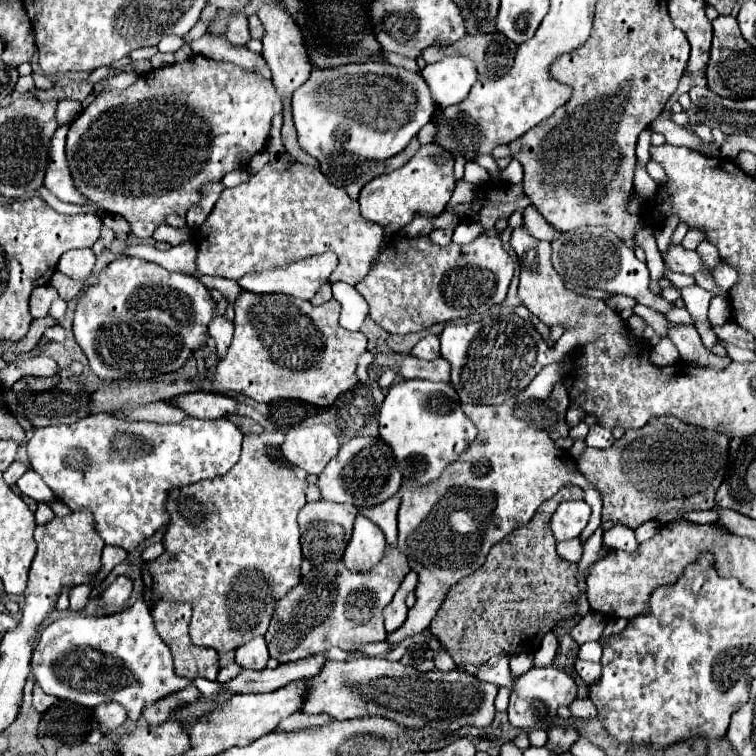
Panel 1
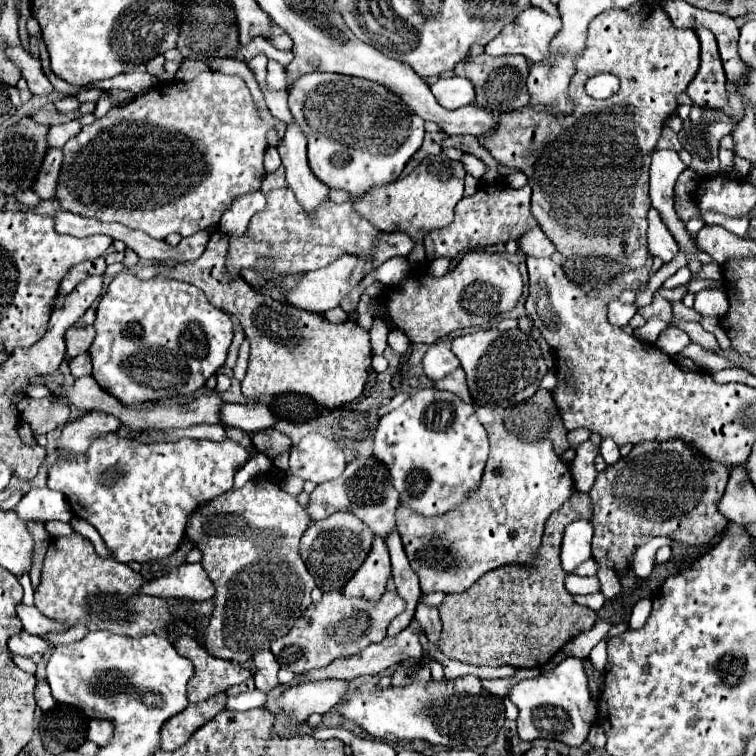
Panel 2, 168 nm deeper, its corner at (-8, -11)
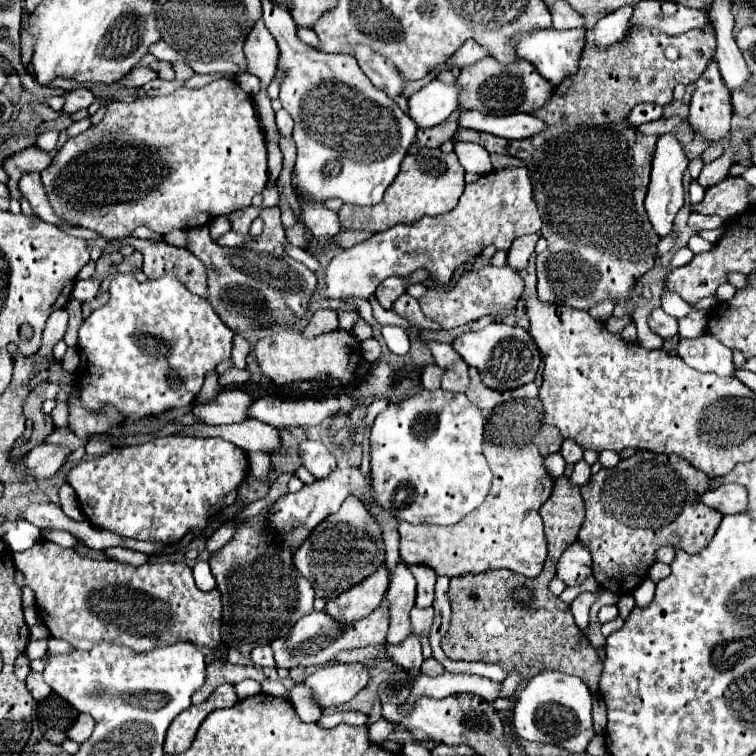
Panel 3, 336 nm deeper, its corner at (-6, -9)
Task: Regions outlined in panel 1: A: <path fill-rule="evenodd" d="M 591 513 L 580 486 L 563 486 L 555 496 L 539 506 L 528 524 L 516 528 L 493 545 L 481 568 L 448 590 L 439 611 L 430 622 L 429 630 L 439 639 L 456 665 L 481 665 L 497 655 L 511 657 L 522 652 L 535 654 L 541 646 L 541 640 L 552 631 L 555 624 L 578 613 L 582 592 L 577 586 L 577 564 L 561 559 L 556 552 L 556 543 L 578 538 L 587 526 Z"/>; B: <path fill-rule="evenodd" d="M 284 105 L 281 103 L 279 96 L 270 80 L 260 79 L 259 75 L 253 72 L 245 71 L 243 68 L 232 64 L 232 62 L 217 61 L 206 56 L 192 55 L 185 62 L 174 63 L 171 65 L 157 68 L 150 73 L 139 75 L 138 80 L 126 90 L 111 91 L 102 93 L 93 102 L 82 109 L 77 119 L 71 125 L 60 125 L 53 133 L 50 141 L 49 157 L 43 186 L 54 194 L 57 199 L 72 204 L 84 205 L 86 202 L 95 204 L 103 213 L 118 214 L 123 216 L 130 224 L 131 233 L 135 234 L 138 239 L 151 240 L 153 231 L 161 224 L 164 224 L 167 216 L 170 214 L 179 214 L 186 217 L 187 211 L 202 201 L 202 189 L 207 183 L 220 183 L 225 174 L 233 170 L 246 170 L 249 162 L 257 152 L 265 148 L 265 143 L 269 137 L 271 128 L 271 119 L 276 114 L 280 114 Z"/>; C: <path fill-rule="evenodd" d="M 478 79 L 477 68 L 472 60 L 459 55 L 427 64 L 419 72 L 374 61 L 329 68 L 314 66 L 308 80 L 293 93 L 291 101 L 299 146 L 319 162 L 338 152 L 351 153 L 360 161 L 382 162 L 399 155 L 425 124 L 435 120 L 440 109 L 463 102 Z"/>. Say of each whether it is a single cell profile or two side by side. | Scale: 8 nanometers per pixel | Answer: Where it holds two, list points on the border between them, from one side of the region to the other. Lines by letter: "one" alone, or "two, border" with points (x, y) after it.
A: two, border (583, 500), (565, 500), (550, 516), (550, 532), (556, 542)
B: two, border (70, 125), (65, 136), (65, 159), (74, 187), (88, 201)
C: two, border (419, 72), (434, 104), (439, 109)

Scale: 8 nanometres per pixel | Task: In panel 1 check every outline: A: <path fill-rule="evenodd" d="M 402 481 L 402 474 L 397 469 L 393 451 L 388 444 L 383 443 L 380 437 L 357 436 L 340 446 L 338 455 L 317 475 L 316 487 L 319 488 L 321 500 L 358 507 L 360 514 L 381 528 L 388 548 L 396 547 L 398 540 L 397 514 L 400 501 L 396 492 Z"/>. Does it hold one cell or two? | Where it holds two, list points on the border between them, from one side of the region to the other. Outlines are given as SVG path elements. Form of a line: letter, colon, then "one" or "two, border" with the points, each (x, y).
A: two, border (395, 495), (374, 506), (360, 509)

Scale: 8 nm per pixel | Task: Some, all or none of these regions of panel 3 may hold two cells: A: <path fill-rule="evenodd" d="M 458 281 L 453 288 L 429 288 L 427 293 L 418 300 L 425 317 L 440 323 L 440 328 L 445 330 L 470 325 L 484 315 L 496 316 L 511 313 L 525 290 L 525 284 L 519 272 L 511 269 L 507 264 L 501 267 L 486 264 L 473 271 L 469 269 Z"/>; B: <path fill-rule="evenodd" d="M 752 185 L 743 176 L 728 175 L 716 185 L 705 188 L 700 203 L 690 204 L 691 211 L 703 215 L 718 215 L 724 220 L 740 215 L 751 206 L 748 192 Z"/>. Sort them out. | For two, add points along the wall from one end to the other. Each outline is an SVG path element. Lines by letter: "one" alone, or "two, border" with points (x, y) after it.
A: one
B: one

